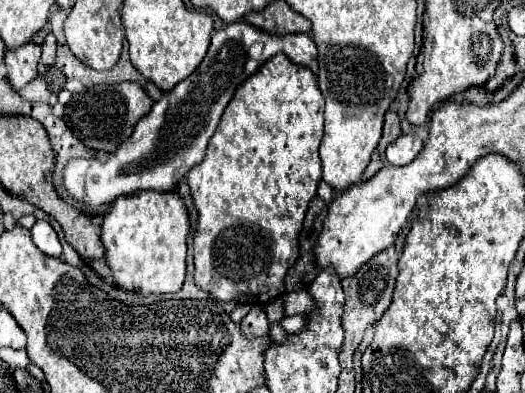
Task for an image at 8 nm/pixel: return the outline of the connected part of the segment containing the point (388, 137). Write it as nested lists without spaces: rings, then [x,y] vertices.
[[[387,112],[385,114],[385,126],[383,126],[383,136],[379,140],[379,156],[385,158],[385,148],[397,140],[397,136],[401,134],[401,126],[399,126],[399,118],[395,112]]]

